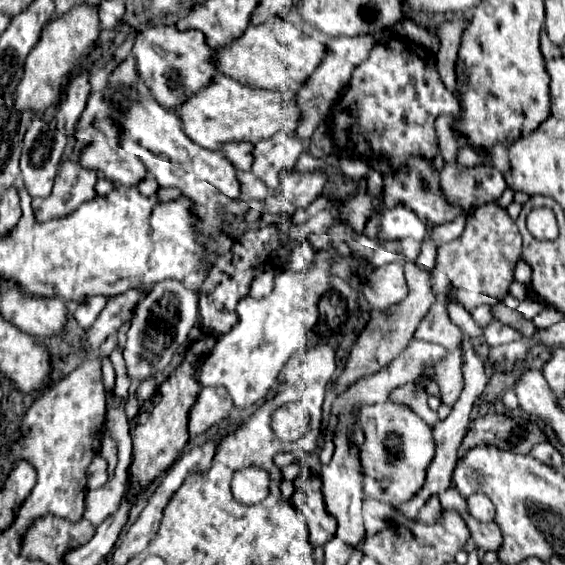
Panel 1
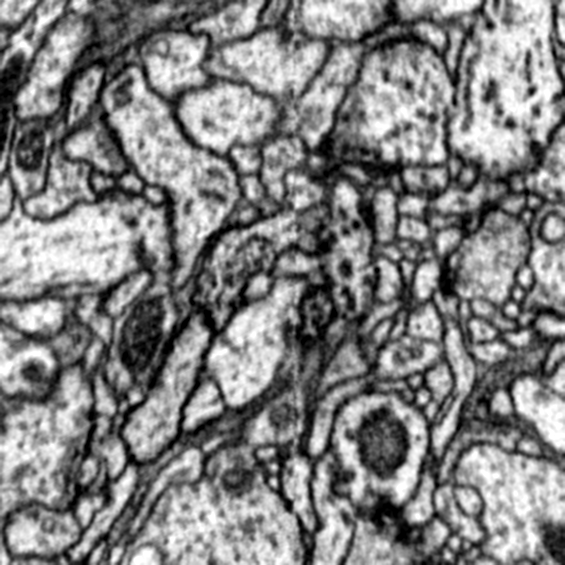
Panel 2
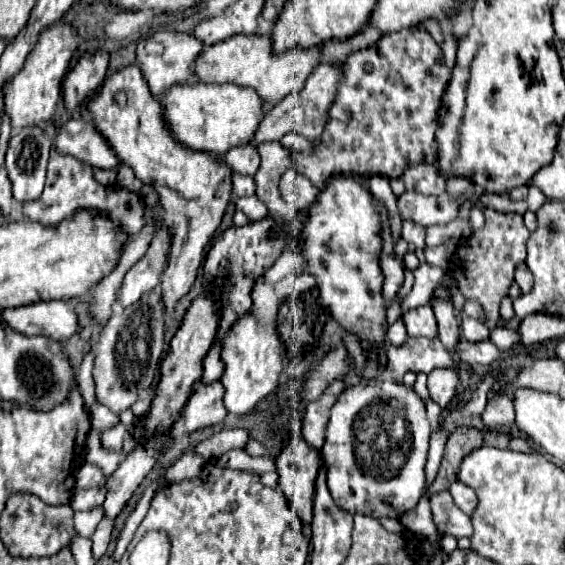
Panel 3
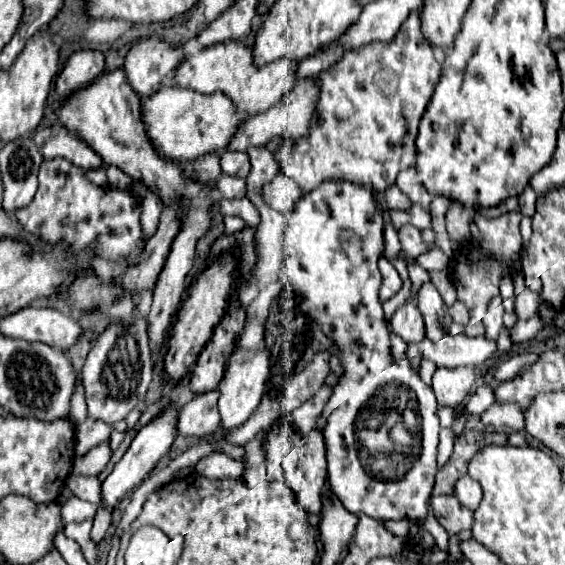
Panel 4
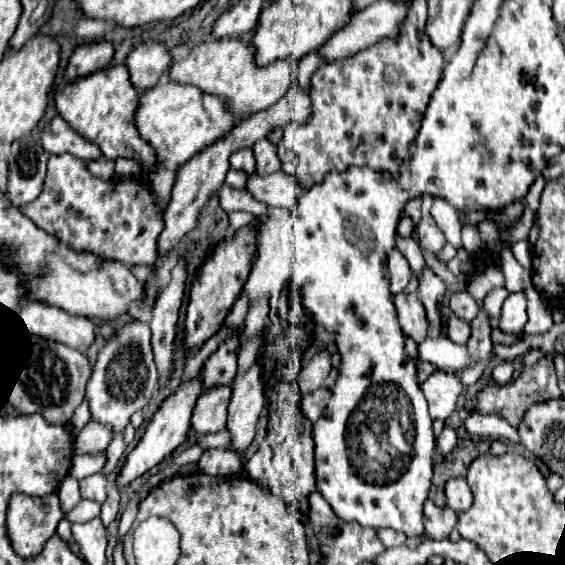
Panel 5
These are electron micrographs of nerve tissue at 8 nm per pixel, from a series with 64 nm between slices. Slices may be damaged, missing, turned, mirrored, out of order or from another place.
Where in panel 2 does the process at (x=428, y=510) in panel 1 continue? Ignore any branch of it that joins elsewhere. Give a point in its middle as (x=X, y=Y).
(x=420, y=511)

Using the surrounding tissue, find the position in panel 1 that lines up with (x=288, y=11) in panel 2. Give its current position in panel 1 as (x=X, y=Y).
(x=279, y=7)

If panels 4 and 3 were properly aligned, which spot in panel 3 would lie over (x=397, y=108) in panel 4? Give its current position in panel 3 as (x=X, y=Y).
(x=404, y=103)

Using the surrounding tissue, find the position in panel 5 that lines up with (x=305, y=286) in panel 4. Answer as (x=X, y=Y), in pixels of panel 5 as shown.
(x=312, y=281)

